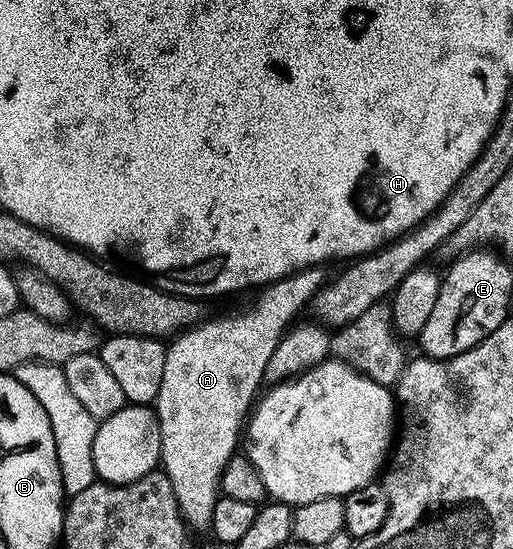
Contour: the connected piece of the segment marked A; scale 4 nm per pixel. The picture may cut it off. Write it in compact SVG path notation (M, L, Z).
M321 266L305 267L295 275L277 279L276 282L261 288L255 294L258 296L247 307L242 307L231 315L207 318L197 327L182 332L167 346L164 378L160 380L160 393L152 404L160 425L160 467L166 472L168 481L172 481L172 493L176 493L176 501L191 528L209 528L212 509L220 498L222 474L228 461L239 450L244 424L259 394L258 386L266 379L265 366L271 360L272 353L275 353L283 335L298 319L296 317L301 313L302 307L304 311L314 294L322 290L327 282L328 275L322 271L325 270Z

